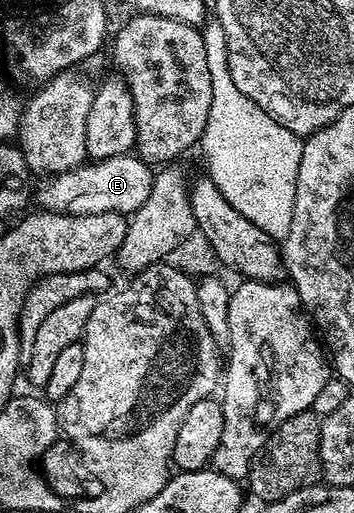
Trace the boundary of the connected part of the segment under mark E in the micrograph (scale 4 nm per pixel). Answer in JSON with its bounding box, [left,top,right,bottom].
[37,154,155,214]

